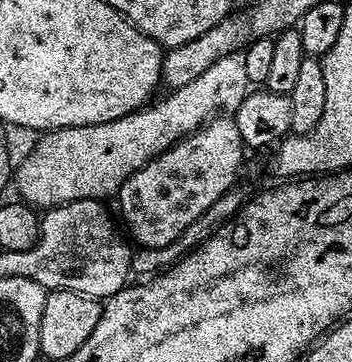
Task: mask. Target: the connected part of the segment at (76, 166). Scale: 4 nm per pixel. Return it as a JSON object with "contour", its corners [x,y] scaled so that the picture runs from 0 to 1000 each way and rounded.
{"contour":[[[693,146],[651,149],[614,166],[614,177],[602,177],[602,188],[582,193],[574,207],[557,210],[557,221],[523,232],[523,243],[480,251],[463,282],[440,279],[435,287],[418,287],[341,331],[318,331],[270,348],[207,348],[122,367],[111,378],[119,384],[99,398],[97,417],[54,459],[51,450],[45,459],[45,503],[51,492],[51,525],[63,533],[54,536],[60,555],[99,575],[139,575],[241,547],[310,550],[310,536],[313,544],[332,539],[347,503],[364,497],[369,483],[420,453],[449,425],[466,423],[528,373],[585,345],[622,307],[673,304],[713,249],[716,232],[693,188]]]}

